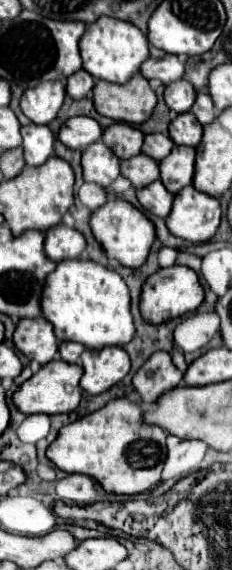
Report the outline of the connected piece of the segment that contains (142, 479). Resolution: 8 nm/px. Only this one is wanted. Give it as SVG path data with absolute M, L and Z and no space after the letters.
M116 398L104 408L62 426L58 438L48 446L46 456L64 472L86 474L112 494L142 494L160 482L166 460L166 432L142 422L136 402Z

